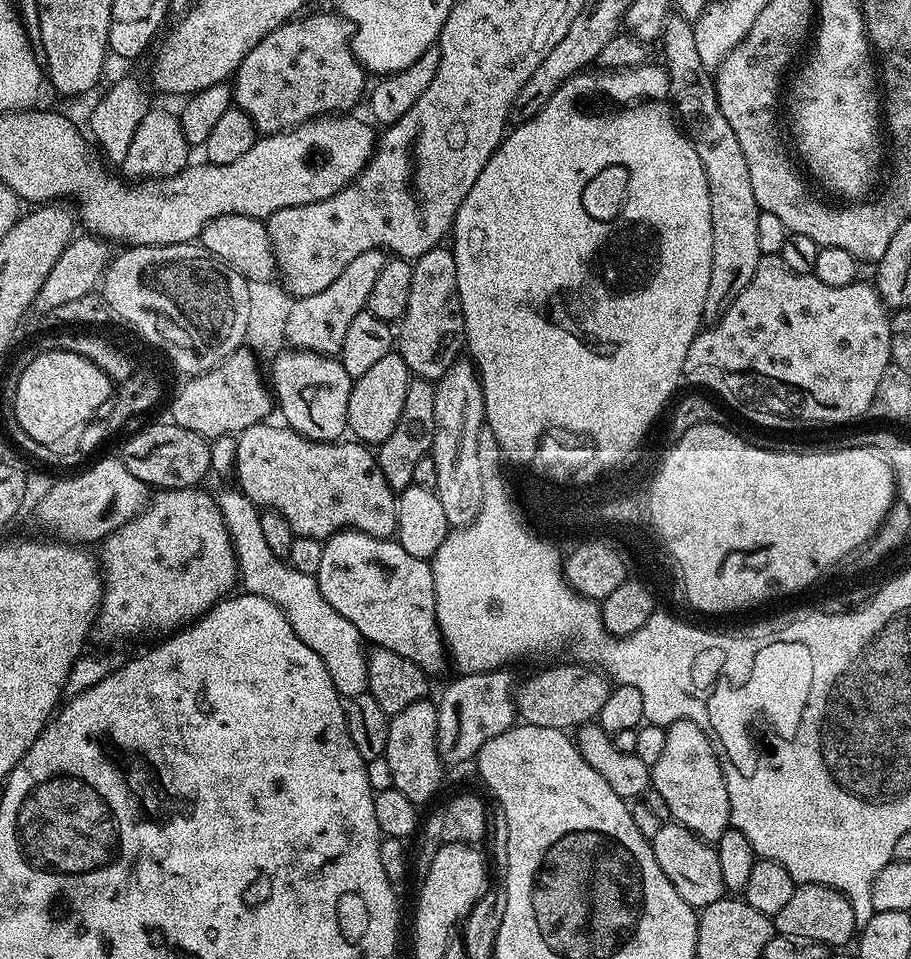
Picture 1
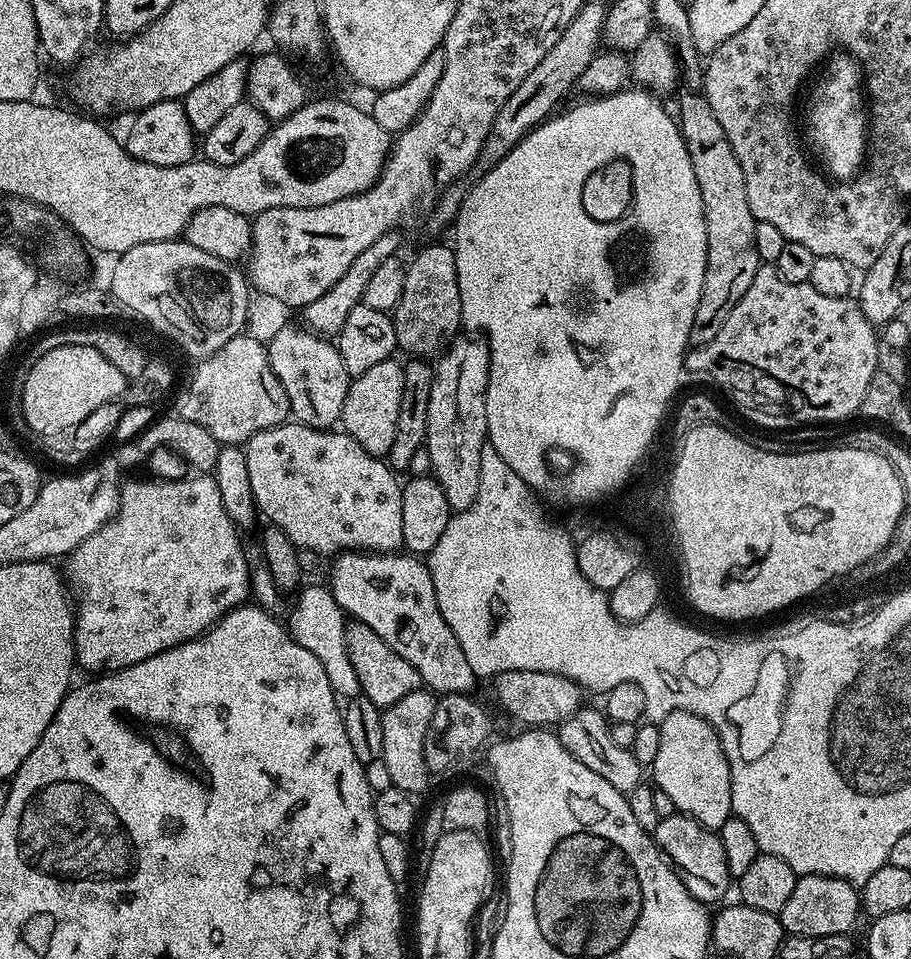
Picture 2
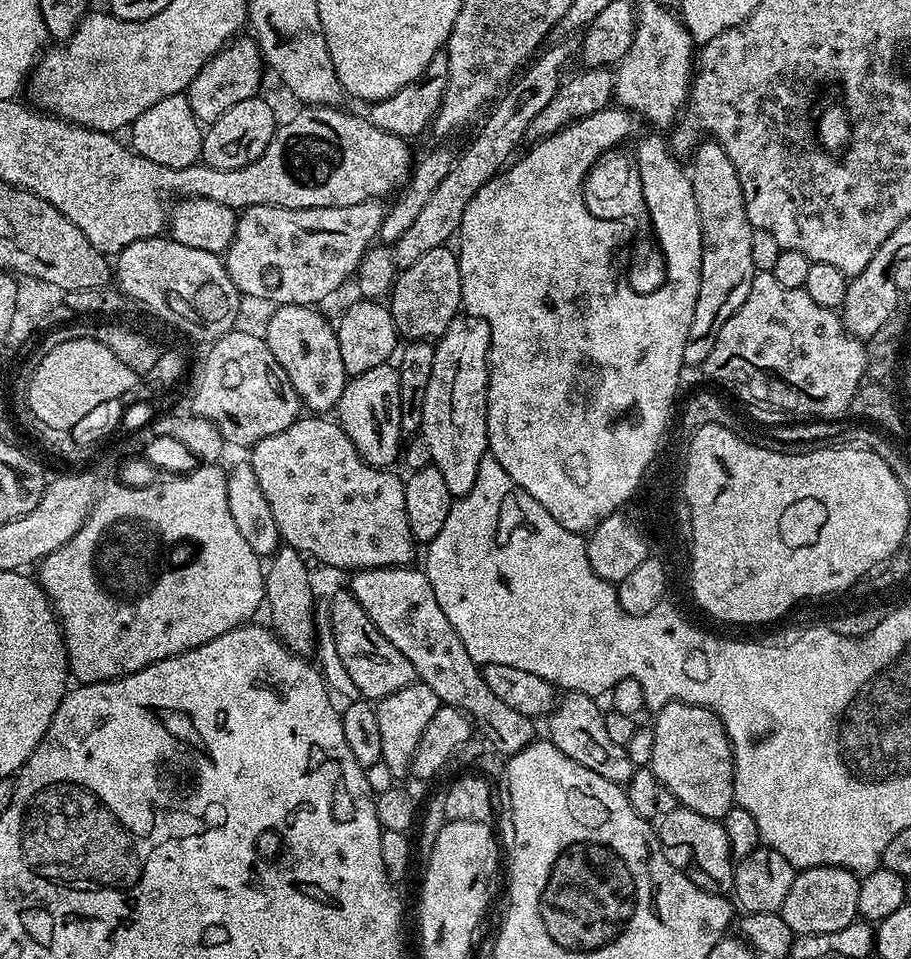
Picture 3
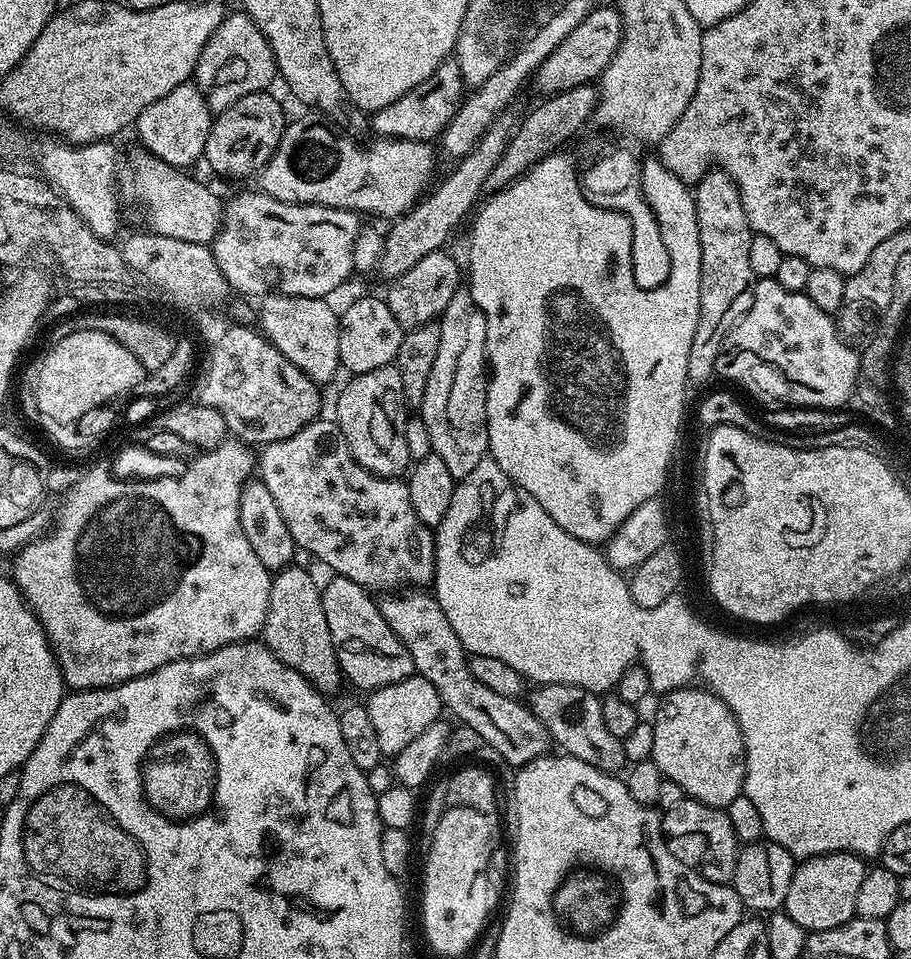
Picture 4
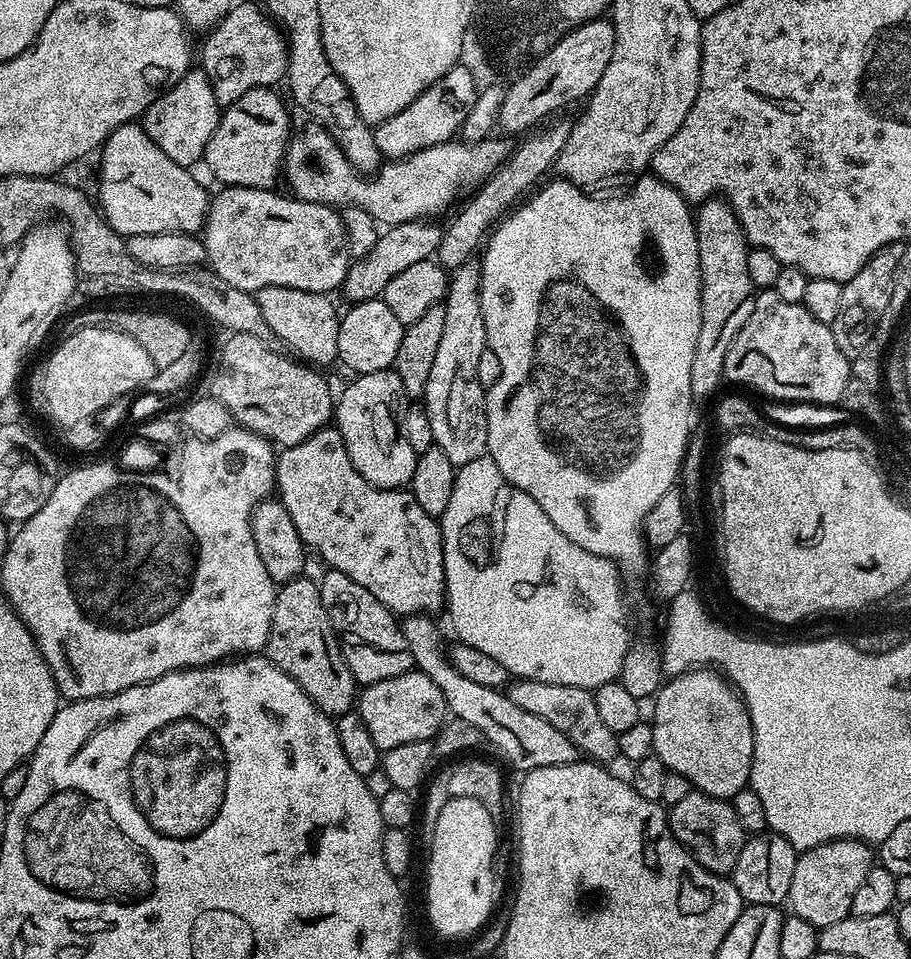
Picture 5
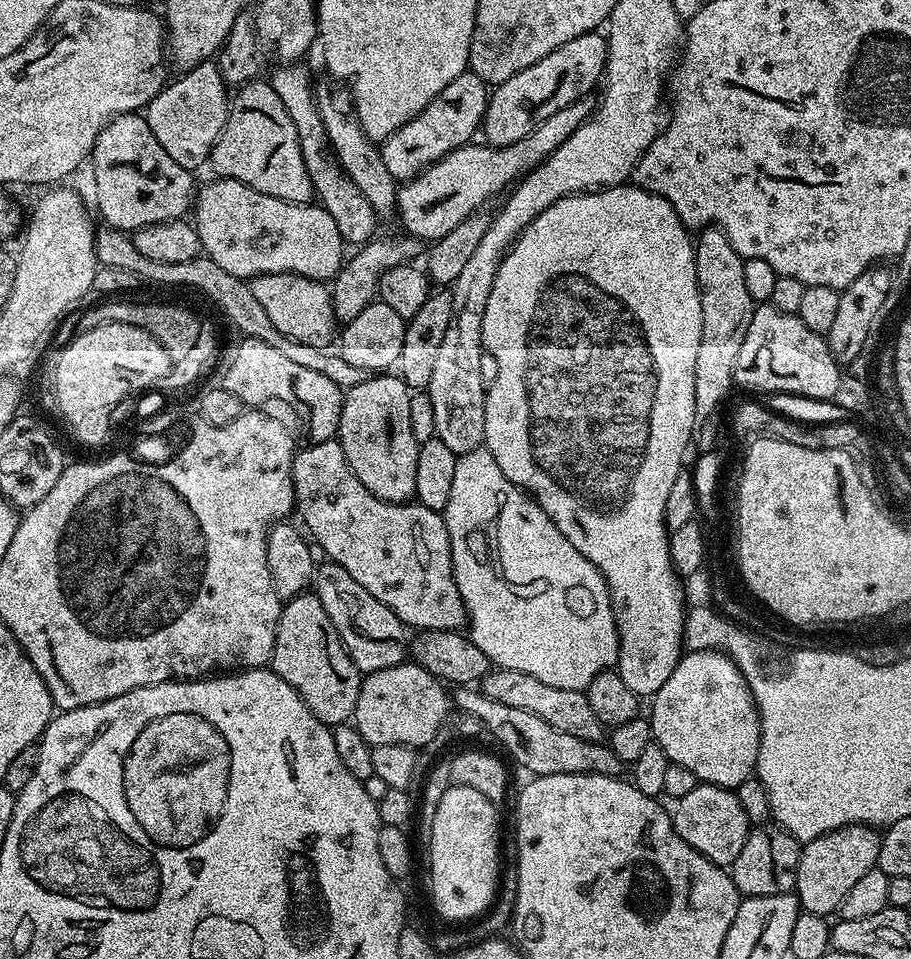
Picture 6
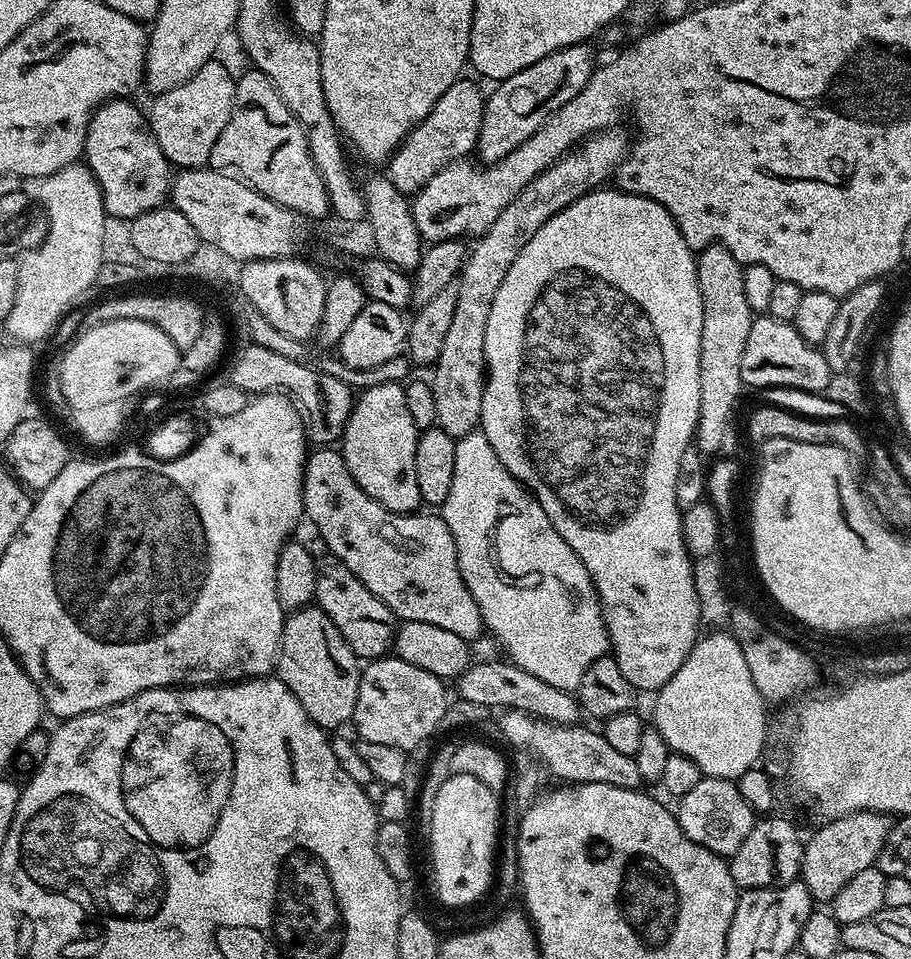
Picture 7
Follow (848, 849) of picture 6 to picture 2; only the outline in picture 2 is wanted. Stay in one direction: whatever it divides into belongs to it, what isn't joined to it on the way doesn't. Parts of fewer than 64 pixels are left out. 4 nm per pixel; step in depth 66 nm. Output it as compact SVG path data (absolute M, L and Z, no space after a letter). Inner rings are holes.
M801 876L797 879L794 890L786 901L786 906L782 906L782 910L778 915L785 933L790 936L813 936L814 938L842 936L851 933L853 931L851 928L855 926L856 919L861 919L860 893L857 885L851 884L848 880L843 880L842 878L834 878L833 876Z

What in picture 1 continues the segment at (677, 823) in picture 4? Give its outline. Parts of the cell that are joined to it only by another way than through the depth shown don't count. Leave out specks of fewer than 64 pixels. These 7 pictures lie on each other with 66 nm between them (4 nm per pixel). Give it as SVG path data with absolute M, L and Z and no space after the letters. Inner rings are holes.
M667 822L661 823L658 834L654 834L650 843L654 850L654 858L658 858L658 866L662 866L662 874L666 874L670 882L674 882L674 890L678 890L678 895L691 908L705 908L710 906L710 902L718 902L725 895L718 854L709 841L701 840L686 826Z

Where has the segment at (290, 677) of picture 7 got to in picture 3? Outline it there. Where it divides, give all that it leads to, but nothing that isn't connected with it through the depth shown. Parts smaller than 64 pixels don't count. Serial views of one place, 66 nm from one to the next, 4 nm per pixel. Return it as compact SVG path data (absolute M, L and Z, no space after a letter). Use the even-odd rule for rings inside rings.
M281 546L267 561L264 574L264 599L266 612L268 608L272 615L271 627L281 642L297 654L311 653L318 639L314 628L312 632L312 607L316 604L316 596L312 593L312 576L308 573L307 563L305 553L297 548Z

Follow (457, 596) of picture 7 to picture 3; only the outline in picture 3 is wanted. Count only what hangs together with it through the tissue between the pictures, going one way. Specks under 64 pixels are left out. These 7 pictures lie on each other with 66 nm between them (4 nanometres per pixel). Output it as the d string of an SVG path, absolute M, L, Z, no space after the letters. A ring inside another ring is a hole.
M304 414L299 420L294 421L286 430L274 434L270 438L262 438L254 445L251 445L250 463L254 470L258 483L262 486L262 493L266 496L266 502L270 502L270 511L274 514L274 522L278 522L280 539L287 547L297 548L298 551L307 554L313 561L321 560L332 568L352 568L351 570L363 570L366 568L398 568L413 563L418 549L417 540L412 537L410 522L406 518L406 494L404 493L404 480L395 476L395 471L376 468L368 464L356 453L354 442L340 429L335 419L325 418L320 414Z

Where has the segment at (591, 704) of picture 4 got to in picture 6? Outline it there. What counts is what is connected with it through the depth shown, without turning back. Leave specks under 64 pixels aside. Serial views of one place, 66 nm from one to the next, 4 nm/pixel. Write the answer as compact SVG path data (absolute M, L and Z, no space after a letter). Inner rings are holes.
M493 667L484 675L478 684L479 691L494 702L502 702L502 706L514 706L514 710L526 710L530 714L538 714L554 730L562 730L562 734L574 734L574 738L603 741L606 736L605 725L601 724L598 714L590 706L587 695L578 690L562 690L559 686L546 686L546 682L534 678L531 674L522 674L522 670Z

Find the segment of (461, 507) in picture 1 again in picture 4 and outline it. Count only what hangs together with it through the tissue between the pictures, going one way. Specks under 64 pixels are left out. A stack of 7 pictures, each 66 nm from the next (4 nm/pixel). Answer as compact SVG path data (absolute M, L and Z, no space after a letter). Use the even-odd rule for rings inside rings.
M461 290L450 298L450 306L446 306L438 323L442 342L438 342L434 370L430 370L430 382L418 412L424 419L424 432L432 443L431 451L446 462L452 476L463 478L489 455L486 318L471 294Z

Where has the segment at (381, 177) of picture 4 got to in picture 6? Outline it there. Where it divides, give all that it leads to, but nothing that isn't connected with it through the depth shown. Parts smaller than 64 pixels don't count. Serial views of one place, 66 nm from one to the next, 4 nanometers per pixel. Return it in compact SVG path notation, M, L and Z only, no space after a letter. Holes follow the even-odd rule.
M591 99L575 100L570 106L550 114L529 136L518 138L518 142L503 146L489 146L487 143L469 142L455 148L424 171L407 181L396 193L396 212L400 216L401 229L407 230L421 242L434 242L442 234L450 234L462 218L483 208L500 191L511 189L526 173L539 166L578 126L594 111Z

